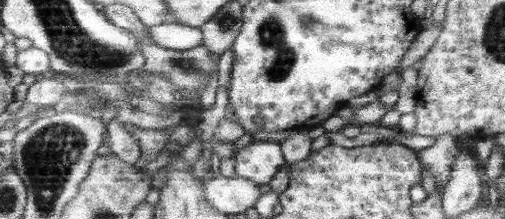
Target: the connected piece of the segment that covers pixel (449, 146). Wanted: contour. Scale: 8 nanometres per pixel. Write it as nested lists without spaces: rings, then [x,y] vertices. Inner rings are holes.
[[[444,134],[436,138],[432,147],[418,151],[421,162],[425,165],[427,171],[432,174],[437,188],[444,186],[449,179],[453,162],[457,160],[457,154],[459,153],[456,146],[456,138]]]

